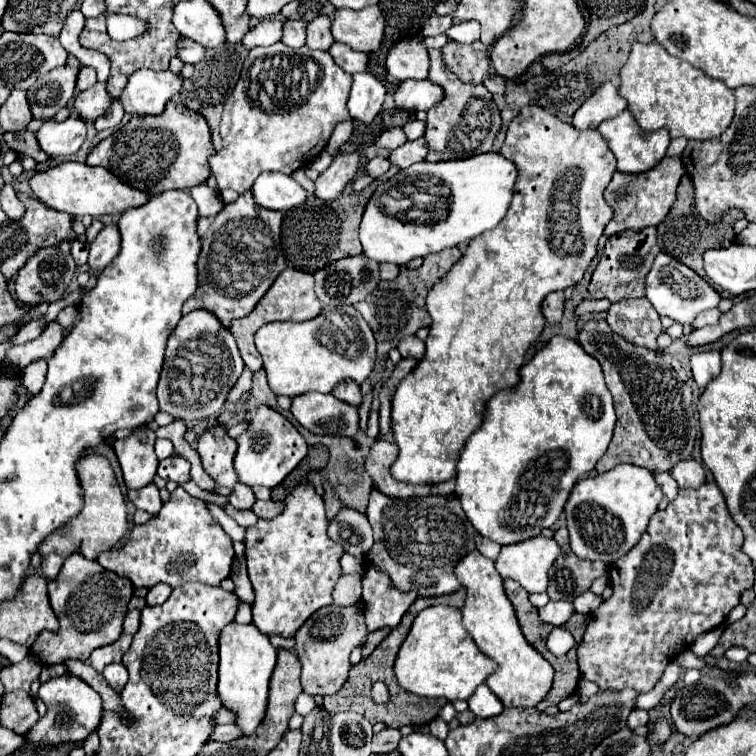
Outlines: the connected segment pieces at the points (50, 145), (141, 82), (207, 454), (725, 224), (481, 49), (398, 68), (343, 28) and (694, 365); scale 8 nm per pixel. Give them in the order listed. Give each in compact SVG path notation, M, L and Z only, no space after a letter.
M69 117L63 123L47 121L37 131L37 141L49 157L69 157L79 151L87 129L79 117Z
M139 69L129 77L119 101L131 115L161 115L165 105L179 95L181 77L171 71Z
M215 423L197 441L197 453L201 457L203 469L221 487L233 487L237 483L237 473L233 469L233 457L237 453L237 441L227 435L227 427Z
M689 175L681 177L681 183L677 187L677 201L671 207L667 219L657 227L657 237L659 237L659 247L663 253L669 253L671 257L675 257L677 261L685 263L687 267L695 269L695 273L699 273L701 277L705 277L703 271L703 253L707 249L727 249L731 245L735 245L735 231L733 225L735 221L743 219L745 213L739 209L733 209L725 215L725 219L719 225L711 225L705 219L701 219L695 213L695 201L693 201L693 181Z
M449 41L441 51L447 69L451 69L451 73L455 73L463 83L483 83L487 77L491 77L487 47L481 41L471 45Z
M421 37L399 41L387 55L387 73L397 81L427 79L429 55Z
M377 5L359 11L339 9L335 11L331 21L333 39L363 53L379 49L383 39L383 29L385 29L385 19Z
M707 351L707 353L691 355L691 371L693 371L695 383L703 389L721 371L721 355L719 355L719 351Z

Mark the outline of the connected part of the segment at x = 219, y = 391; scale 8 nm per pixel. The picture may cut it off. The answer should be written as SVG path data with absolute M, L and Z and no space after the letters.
M193 311L181 317L167 339L165 363L157 385L159 409L173 419L213 421L221 413L227 393L237 383L243 367L233 335L209 311Z

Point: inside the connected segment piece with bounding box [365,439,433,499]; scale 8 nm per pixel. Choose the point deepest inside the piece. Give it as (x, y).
(383, 454)

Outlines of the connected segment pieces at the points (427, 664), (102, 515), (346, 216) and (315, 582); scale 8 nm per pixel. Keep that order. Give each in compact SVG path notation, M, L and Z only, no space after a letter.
M451 605L423 609L403 641L395 659L395 677L403 689L419 697L445 697L447 701L469 699L479 685L497 669L475 645L461 623L461 611Z
M87 455L79 461L77 471L81 487L85 489L85 507L67 527L63 527L63 531L55 531L55 535L51 535L51 539L45 539L43 547L39 547L39 553L43 557L41 569L47 579L55 579L59 575L63 561L75 549L81 549L87 559L97 559L99 553L115 549L115 545L127 533L127 507L109 461L99 455Z
M373 181L361 193L345 193L335 201L307 199L299 207L287 211L281 227L281 245L287 265L315 273L337 259L361 255L363 251L359 243L359 223L365 211L365 203L369 203L375 187L377 183Z
M299 485L287 499L285 499L285 511L277 515L271 521L259 519L255 527L247 529L245 535L245 559L247 559L247 569L249 569L249 579L255 591L255 601L253 601L253 625L263 633L263 635L281 635L281 637L291 637L299 627L309 619L311 613L317 609L325 607L331 603L331 591L341 577L341 567L339 567L339 557L343 555L343 547L333 543L327 535L327 515L325 515L325 505L323 499L315 493L313 485Z

